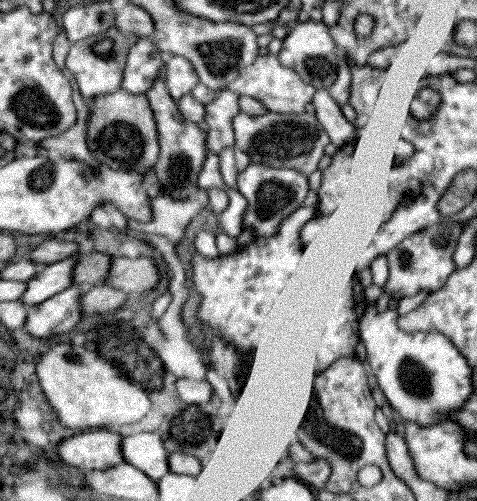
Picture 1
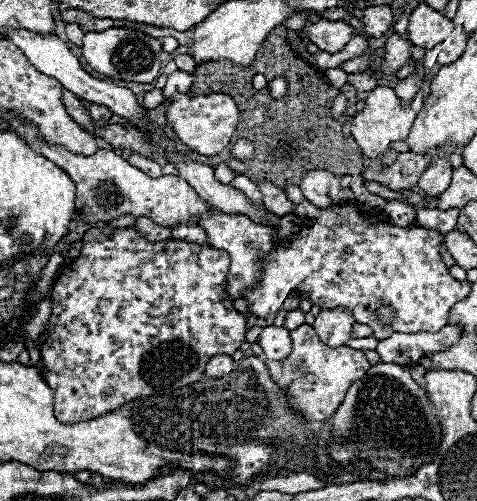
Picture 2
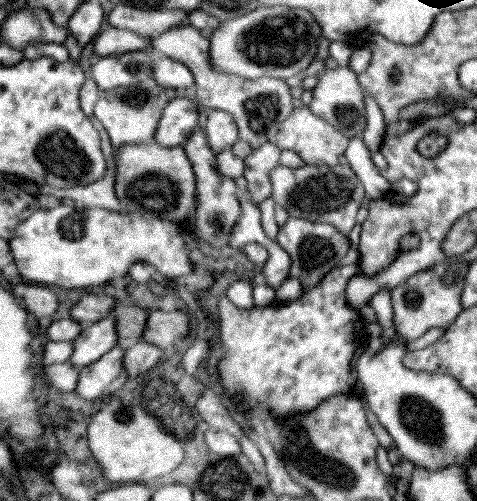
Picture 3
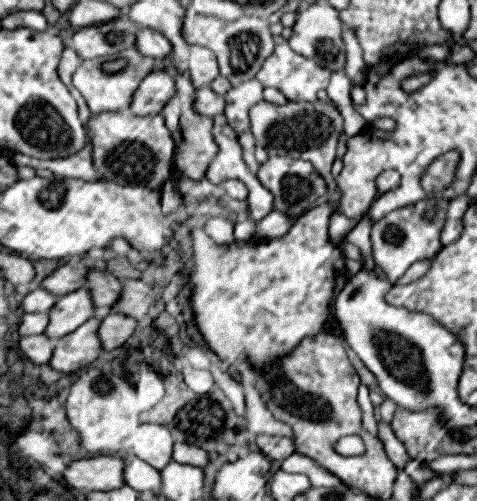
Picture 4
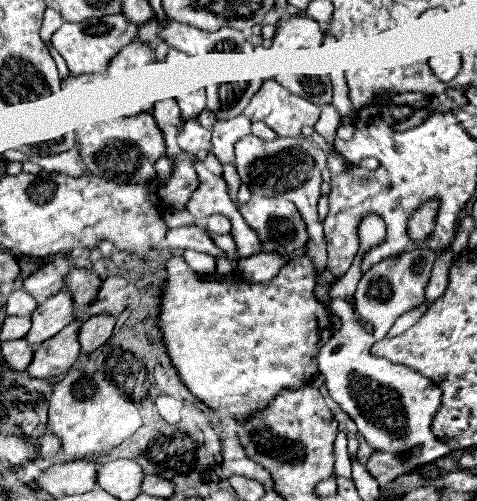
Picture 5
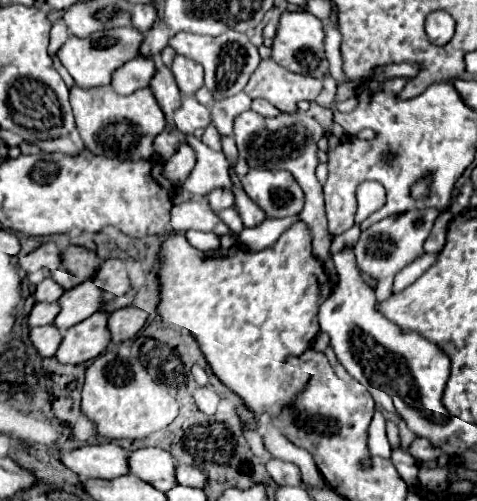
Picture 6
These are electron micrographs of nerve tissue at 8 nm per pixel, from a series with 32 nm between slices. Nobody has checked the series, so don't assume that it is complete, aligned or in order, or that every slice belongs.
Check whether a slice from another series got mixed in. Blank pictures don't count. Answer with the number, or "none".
2

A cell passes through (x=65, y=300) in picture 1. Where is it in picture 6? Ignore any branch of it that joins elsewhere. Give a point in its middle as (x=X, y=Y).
(x=84, y=343)

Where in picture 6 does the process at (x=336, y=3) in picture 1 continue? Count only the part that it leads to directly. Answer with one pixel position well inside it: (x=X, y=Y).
(x=321, y=9)

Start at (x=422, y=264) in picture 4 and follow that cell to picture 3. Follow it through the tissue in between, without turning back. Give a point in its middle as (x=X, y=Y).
(x=429, y=339)

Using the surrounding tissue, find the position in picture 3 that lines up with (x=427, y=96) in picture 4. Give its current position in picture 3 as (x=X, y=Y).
(x=447, y=159)

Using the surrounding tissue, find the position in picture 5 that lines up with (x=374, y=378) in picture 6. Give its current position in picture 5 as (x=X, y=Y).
(x=366, y=411)

